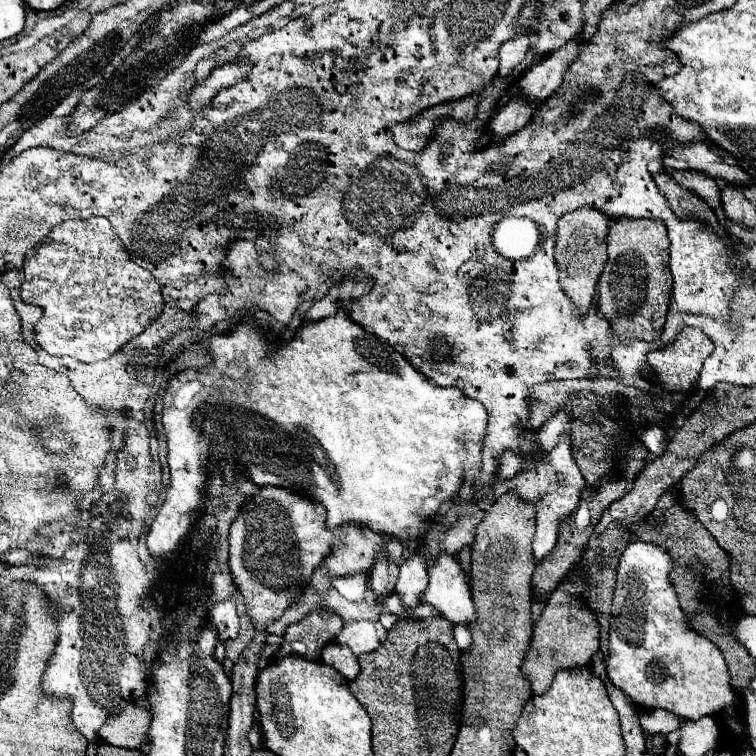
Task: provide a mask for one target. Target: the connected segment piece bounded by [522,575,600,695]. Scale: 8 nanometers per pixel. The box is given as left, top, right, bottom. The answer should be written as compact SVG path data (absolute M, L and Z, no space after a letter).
M574 575L566 577L558 585L558 589L550 595L538 621L534 623L534 637L522 665L522 673L526 675L534 695L544 695L550 689L556 671L588 667L592 655L598 651L600 629L598 629L596 613L590 611L586 603L582 603L580 599L584 587L586 581L582 581L582 577L574 577Z

